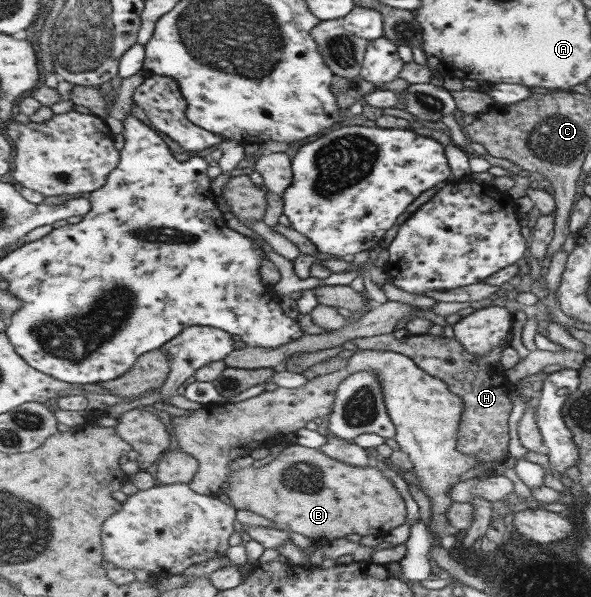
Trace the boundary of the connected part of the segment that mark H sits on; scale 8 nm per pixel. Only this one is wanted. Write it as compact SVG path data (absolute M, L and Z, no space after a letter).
M393 334L375 336L375 338L361 338L355 340L359 348L385 349L409 356L418 368L422 368L431 376L439 377L447 382L451 392L463 399L465 410L459 424L458 440L459 452L465 455L475 455L479 462L476 468L484 468L476 477L485 478L496 476L494 468L499 466L509 455L509 418L513 412L511 402L511 384L507 382L507 371L490 367L483 358L471 354L463 343L454 335L433 336L409 334L404 339L395 338Z

